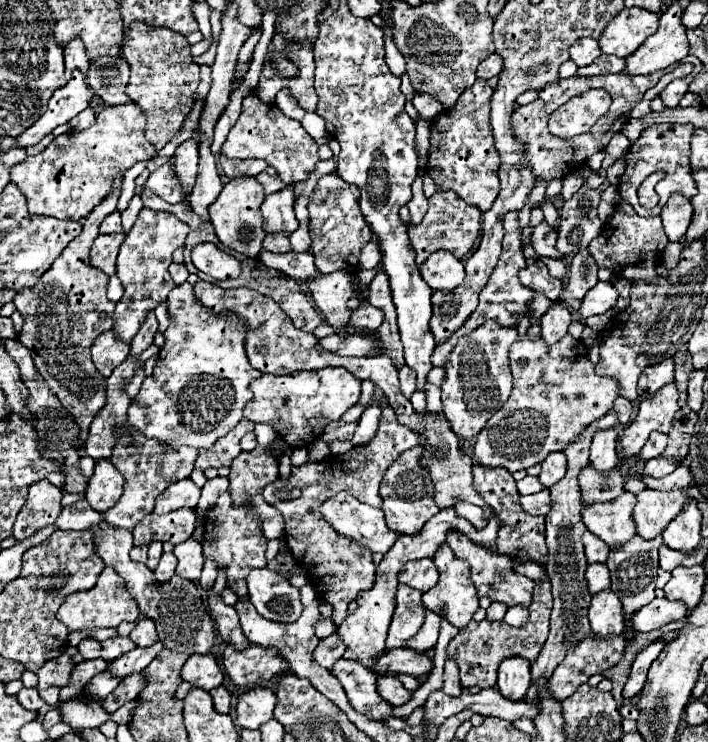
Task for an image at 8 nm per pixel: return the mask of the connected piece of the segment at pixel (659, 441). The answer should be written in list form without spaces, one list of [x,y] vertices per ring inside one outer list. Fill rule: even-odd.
[[[652,433],[640,451],[640,459],[648,461],[654,457],[660,457],[664,453],[664,449],[666,449],[666,435],[664,433]]]

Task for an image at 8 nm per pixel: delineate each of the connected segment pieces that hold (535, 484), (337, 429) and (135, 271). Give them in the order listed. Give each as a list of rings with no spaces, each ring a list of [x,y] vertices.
[[[524,477],[522,481],[518,481],[518,491],[520,495],[530,495],[530,493],[538,493],[542,491],[542,483],[538,477]]]
[[[334,421],[330,423],[324,433],[322,433],[322,441],[330,443],[330,441],[350,441],[352,435],[354,435],[354,429],[356,429],[356,423],[344,423],[344,421]]]
[[[142,209],[138,213],[138,219],[134,227],[126,233],[126,239],[122,241],[118,261],[116,261],[116,275],[122,281],[124,295],[116,303],[114,311],[114,327],[112,331],[124,341],[130,343],[132,337],[138,333],[140,323],[144,321],[146,313],[154,309],[160,301],[164,301],[174,287],[168,267],[172,263],[172,251],[176,247],[184,247],[184,241],[190,233],[188,223],[182,223],[172,213],[164,211],[152,211]]]

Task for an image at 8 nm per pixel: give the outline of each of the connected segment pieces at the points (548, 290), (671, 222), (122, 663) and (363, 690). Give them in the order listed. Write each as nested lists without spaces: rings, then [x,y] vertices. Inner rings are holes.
[[[536,259],[534,265],[528,265],[526,269],[522,269],[518,277],[520,277],[522,285],[526,285],[526,287],[538,291],[538,293],[544,293],[552,301],[558,299],[562,289],[564,289],[564,281],[552,277],[548,273],[548,267],[540,259]]]
[[[674,193],[668,203],[662,207],[662,223],[670,241],[680,241],[692,219],[692,205],[682,195]]]
[[[158,641],[158,643],[154,643],[154,645],[150,645],[150,647],[136,647],[136,649],[132,649],[132,651],[128,651],[126,655],[120,655],[118,659],[114,659],[114,661],[110,661],[108,663],[108,673],[112,675],[112,677],[118,677],[118,679],[124,679],[124,677],[128,677],[128,675],[134,675],[134,673],[140,673],[144,667],[148,667],[150,665],[150,661],[162,651],[162,643]]]
[[[340,659],[332,673],[338,677],[338,681],[342,683],[350,705],[366,715],[368,719],[390,719],[394,717],[394,705],[386,703],[380,695],[378,695],[378,685],[376,679],[378,675],[374,675],[374,671],[362,667],[360,663],[352,663],[346,659]]]

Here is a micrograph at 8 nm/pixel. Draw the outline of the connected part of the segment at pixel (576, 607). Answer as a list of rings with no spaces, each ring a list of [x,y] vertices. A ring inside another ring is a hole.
[[[608,411],[608,415],[604,415],[602,419],[596,419],[594,423],[590,423],[590,427],[586,427],[586,431],[582,431],[582,435],[578,437],[578,441],[570,443],[570,447],[566,447],[564,455],[568,459],[568,471],[564,475],[564,479],[560,479],[554,487],[550,487],[550,495],[552,495],[552,509],[546,515],[546,545],[548,545],[548,577],[552,583],[552,595],[554,595],[554,609],[552,609],[552,619],[550,619],[550,635],[540,651],[540,655],[536,657],[536,661],[530,667],[530,675],[532,675],[532,685],[524,697],[526,703],[540,703],[538,691],[540,691],[540,681],[548,681],[554,667],[558,667],[558,663],[562,663],[562,659],[566,657],[566,651],[570,651],[570,647],[576,647],[580,643],[580,639],[586,637],[586,633],[590,633],[590,623],[586,617],[586,609],[590,603],[590,591],[588,591],[588,583],[586,583],[586,557],[584,557],[584,545],[582,545],[582,535],[586,531],[584,523],[582,523],[582,499],[580,499],[580,485],[578,485],[578,475],[584,467],[588,467],[588,451],[590,451],[590,443],[596,431],[602,429],[618,429],[618,417],[614,411]]]

